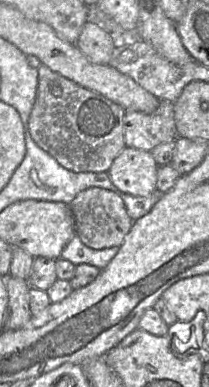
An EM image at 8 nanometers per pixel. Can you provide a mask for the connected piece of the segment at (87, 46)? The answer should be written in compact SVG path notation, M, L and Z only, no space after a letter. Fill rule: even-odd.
M89 19L84 24L75 45L91 62L108 65L115 41L100 23Z

